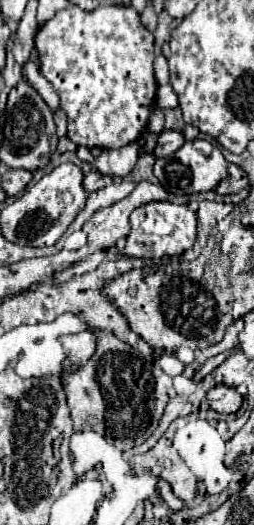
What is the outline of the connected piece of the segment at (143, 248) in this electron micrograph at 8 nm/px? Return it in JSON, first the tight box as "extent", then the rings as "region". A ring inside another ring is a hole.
{"extent":[119,202,197,258],"region":[[[149,202],[131,212],[131,234],[127,236],[123,248],[119,250],[129,258],[163,258],[179,256],[193,248],[197,238],[197,214],[189,206],[173,202]]]}

